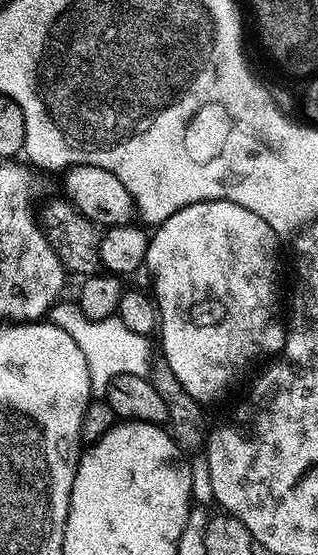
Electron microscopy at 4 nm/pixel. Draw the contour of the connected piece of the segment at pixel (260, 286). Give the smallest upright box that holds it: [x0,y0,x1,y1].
[146,200,286,406]

